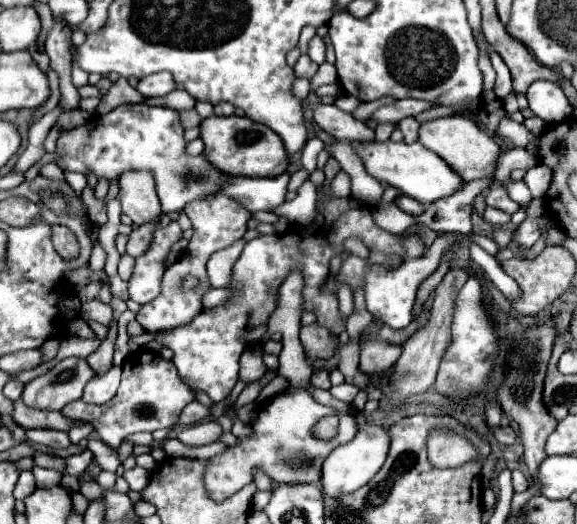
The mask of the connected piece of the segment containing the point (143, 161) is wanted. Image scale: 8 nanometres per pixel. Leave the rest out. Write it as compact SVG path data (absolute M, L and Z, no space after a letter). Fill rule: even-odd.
M123 104L109 114L93 114L87 124L67 130L57 140L57 166L85 176L95 174L107 182L119 180L123 172L147 170L155 178L157 196L165 214L179 212L186 204L219 193L237 200L249 212L269 210L285 202L289 174L275 178L231 176L215 168L205 156L189 156L185 152L187 140L183 134L179 112L169 108L153 108L147 104Z

